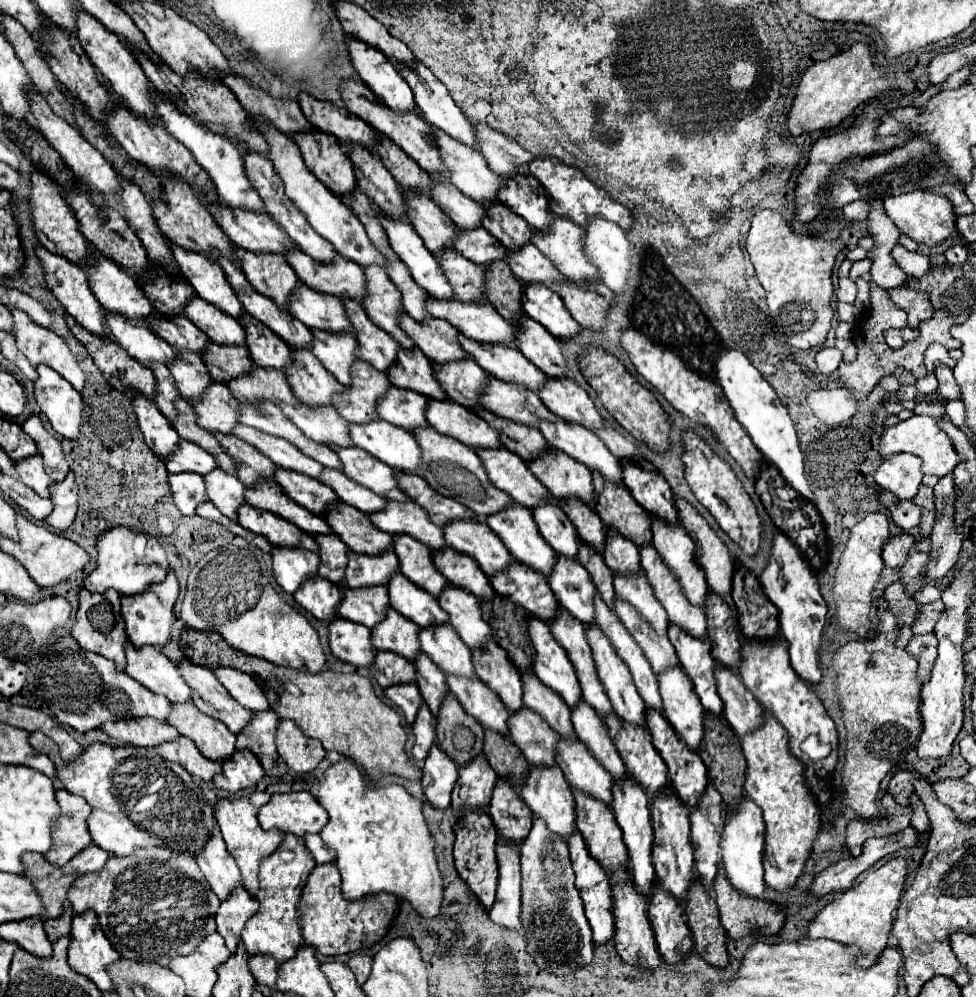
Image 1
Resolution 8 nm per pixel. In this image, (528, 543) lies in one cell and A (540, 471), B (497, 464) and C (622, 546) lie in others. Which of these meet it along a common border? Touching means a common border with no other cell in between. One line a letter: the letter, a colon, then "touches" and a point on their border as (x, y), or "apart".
A: apart
B: touches (521, 504)
C: apart

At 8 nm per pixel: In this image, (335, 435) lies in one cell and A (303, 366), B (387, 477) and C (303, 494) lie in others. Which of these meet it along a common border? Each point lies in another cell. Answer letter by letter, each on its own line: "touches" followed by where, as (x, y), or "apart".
A: touches (313, 407)
B: touches (340, 445)
C: apart

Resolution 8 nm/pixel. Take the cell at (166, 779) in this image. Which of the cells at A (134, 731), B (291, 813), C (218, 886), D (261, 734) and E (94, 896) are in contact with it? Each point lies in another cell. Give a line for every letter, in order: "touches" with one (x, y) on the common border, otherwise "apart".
A: touches (138, 746)
B: apart
C: touches (206, 841)
D: apart
E: touches (152, 848)

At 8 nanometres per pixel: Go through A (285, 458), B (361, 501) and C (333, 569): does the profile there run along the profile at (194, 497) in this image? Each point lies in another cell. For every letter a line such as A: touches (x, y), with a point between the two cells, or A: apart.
A: apart
B: apart
C: apart

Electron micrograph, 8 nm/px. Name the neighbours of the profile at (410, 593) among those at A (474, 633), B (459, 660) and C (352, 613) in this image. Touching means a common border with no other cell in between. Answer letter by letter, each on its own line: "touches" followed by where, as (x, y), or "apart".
A: touches (442, 608)
B: touches (434, 625)
C: touches (387, 595)

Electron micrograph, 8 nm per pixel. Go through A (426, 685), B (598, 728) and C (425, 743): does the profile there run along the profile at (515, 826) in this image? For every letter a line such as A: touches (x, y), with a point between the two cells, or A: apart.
A: apart
B: apart
C: apart

